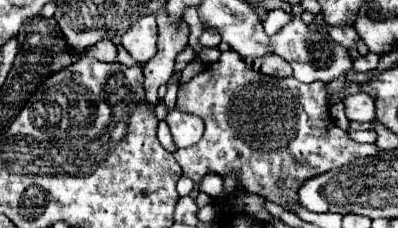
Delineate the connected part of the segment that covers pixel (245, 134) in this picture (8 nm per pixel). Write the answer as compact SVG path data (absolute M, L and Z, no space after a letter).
M233 50L221 52L219 60L209 64L201 74L189 80L185 86L179 88L177 94L177 108L185 112L193 112L205 120L205 134L203 138L189 148L177 150L175 160L179 162L183 176L191 178L195 184L207 174L235 174L237 180L243 184L245 190L263 196L275 204L283 204L289 200L297 202L297 188L317 174L327 170L335 170L343 164L349 164L361 156L379 154L377 144L359 144L353 142L345 130L341 130L329 114L329 106L325 102L327 90L323 82L303 84L297 78L273 78L251 70L241 56Z

